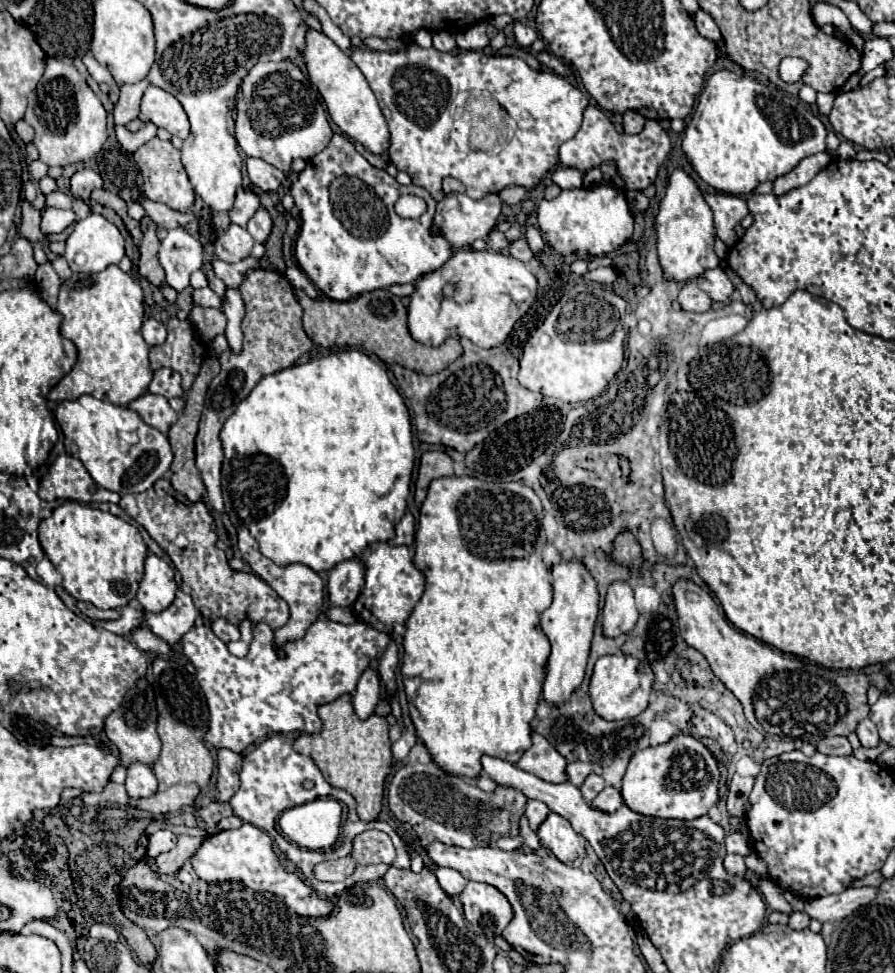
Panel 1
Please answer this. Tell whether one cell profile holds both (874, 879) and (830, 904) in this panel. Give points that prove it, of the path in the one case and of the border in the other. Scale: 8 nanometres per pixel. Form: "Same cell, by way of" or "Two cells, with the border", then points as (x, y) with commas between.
Two cells, with the border (848, 887), (861, 888), (873, 886), (877, 888)

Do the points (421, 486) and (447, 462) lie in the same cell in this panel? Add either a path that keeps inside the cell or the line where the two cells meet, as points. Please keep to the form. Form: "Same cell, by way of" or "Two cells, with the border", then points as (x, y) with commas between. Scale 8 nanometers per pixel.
Same cell, by way of (421, 484)

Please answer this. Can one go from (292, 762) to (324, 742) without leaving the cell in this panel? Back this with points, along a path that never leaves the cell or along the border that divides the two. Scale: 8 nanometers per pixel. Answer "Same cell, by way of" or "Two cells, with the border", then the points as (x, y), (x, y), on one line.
Two cells, with the border (293, 737), (293, 747), (297, 753), (311, 757), (315, 765), (321, 770), (323, 777), (333, 787), (344, 789), (353, 795), (359, 815)

